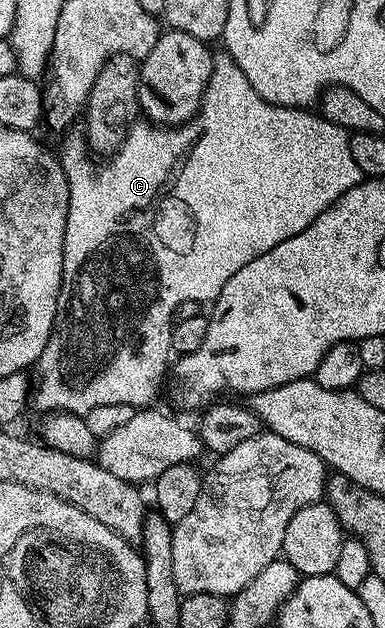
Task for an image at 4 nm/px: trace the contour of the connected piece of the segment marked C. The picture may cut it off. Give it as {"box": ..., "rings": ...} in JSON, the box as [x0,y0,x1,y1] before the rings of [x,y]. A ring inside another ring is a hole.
{"box":[39,54,363,414],"rings":[[[223,54],[213,66],[213,74],[203,91],[203,99],[199,101],[199,110],[195,117],[178,126],[160,126],[150,122],[136,122],[129,130],[125,142],[98,168],[96,161],[89,155],[82,135],[71,136],[63,144],[61,163],[67,175],[69,186],[69,210],[65,222],[65,238],[63,239],[63,281],[59,295],[59,309],[55,315],[55,329],[51,331],[45,350],[39,355],[39,404],[46,410],[66,410],[70,413],[86,414],[97,406],[128,404],[137,410],[154,405],[159,396],[159,383],[164,383],[173,360],[171,350],[171,325],[175,319],[175,311],[181,302],[193,299],[194,302],[214,302],[219,297],[225,282],[261,254],[273,250],[285,238],[293,238],[293,234],[301,234],[329,206],[341,198],[353,186],[363,181],[361,166],[353,159],[351,138],[346,128],[337,126],[326,120],[322,114],[305,108],[286,108],[270,104],[253,90],[249,78],[241,72],[237,62]]]}

